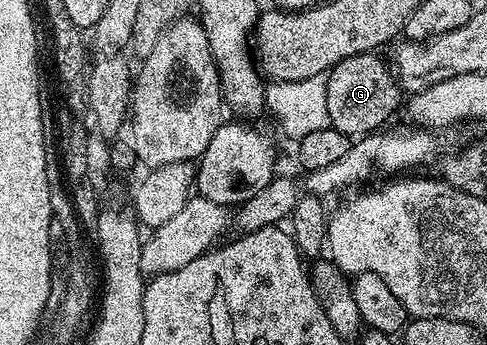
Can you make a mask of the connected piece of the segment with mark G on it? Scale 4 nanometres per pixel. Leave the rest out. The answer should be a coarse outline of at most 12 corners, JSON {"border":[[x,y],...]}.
{"border":[[378,53],[327,74],[328,120],[374,134],[400,109],[401,89]]}

